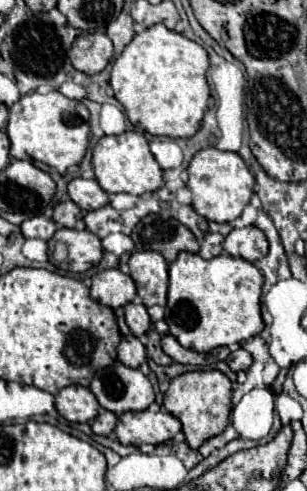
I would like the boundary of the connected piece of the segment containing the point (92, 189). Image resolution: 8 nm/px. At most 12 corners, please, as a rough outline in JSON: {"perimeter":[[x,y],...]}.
{"perimeter":[[73,178],[69,196],[85,212],[105,206],[109,196],[95,180]]}

